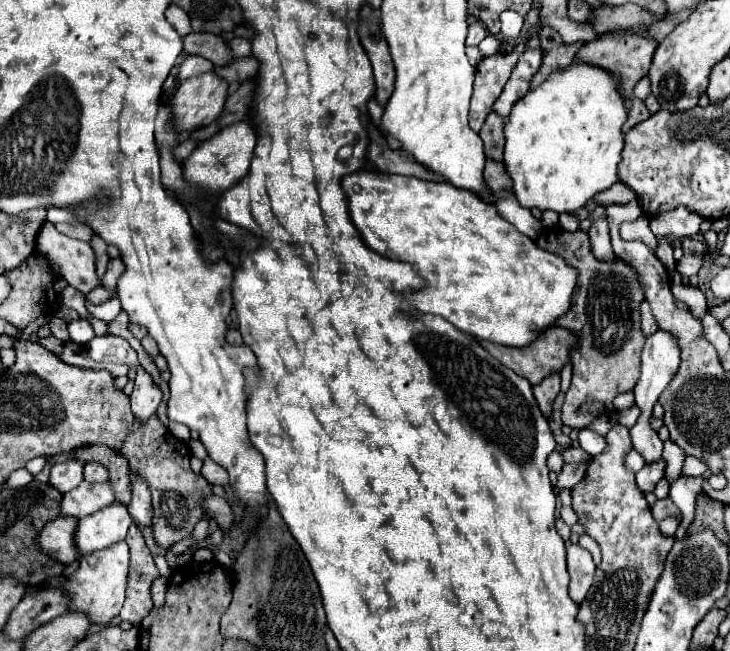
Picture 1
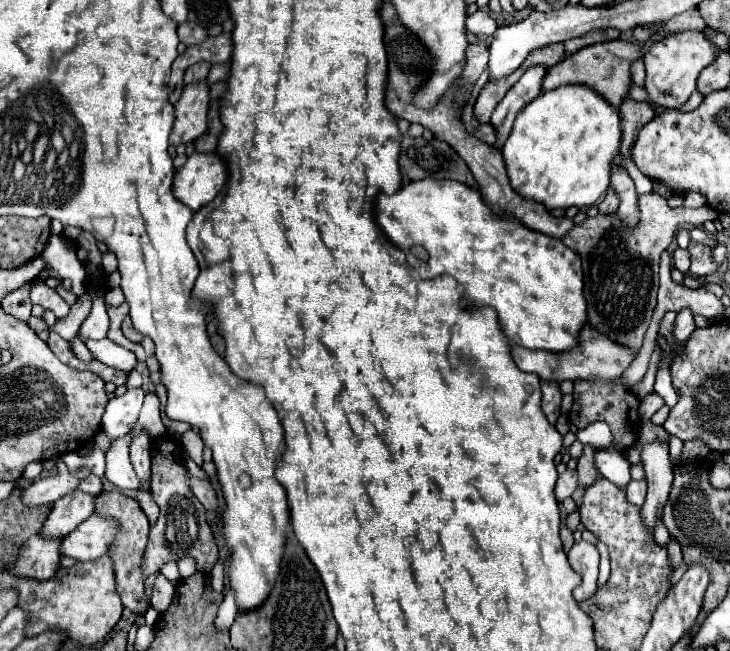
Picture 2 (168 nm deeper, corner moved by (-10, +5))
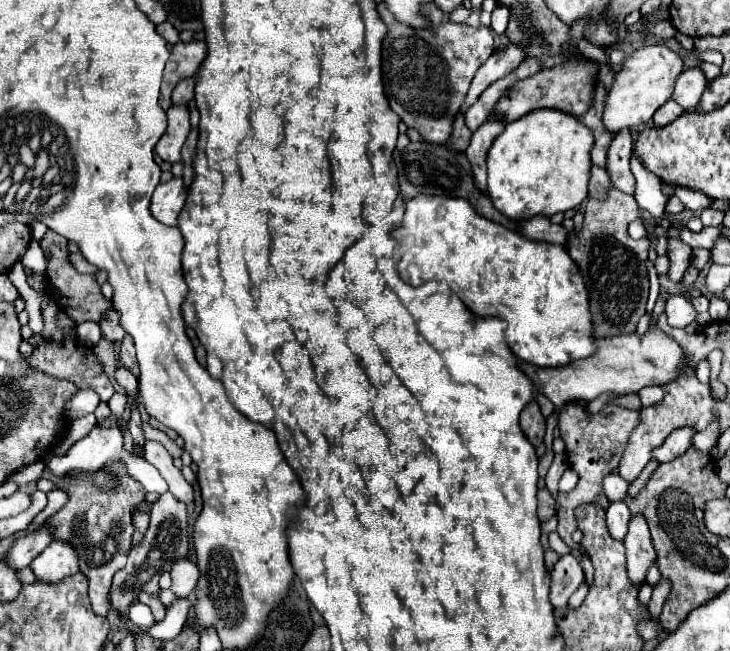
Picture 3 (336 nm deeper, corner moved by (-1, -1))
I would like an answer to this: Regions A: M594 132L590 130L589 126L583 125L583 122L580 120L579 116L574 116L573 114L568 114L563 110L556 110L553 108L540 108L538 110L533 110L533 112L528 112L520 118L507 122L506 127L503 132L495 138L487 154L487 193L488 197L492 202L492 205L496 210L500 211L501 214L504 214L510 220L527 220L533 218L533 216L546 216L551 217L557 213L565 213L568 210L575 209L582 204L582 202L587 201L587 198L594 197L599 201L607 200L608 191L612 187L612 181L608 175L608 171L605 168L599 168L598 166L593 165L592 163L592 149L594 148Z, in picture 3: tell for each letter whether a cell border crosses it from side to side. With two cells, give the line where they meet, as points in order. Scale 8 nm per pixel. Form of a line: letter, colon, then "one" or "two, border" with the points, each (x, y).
A: two, border (592, 164), (587, 185), (589, 196)

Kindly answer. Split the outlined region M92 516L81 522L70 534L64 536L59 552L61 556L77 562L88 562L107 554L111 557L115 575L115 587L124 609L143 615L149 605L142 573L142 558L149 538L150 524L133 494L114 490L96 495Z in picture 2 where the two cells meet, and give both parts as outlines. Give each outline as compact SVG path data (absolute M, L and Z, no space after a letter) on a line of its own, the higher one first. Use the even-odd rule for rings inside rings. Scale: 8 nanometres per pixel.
M114 490L112 492L102 491L95 498L96 516L113 518L117 521L118 532L111 542L107 555L111 557L115 575L115 587L122 600L124 609L129 609L136 615L143 615L149 605L149 598L146 595L144 577L142 573L142 558L149 538L150 524L147 516L139 507L133 494Z
M93 514L81 522L70 534L64 536L59 552L61 556L77 562L88 562L107 554L111 542L118 532L115 519Z

